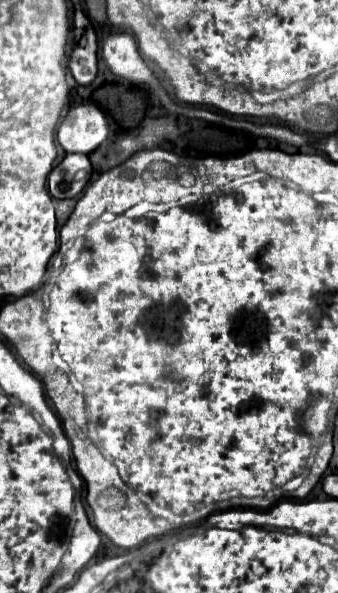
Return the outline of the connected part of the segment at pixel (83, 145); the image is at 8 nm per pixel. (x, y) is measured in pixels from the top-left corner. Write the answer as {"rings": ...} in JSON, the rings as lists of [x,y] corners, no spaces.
{"rings":[[[76,104],[58,128],[58,142],[66,152],[94,152],[108,136],[110,124],[98,104]]]}

